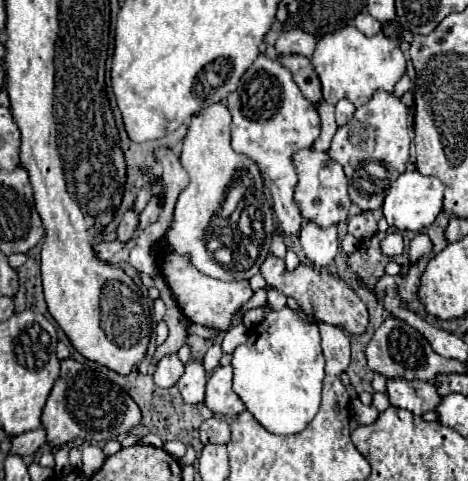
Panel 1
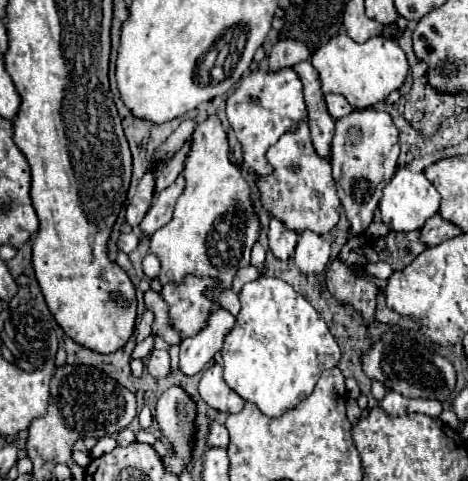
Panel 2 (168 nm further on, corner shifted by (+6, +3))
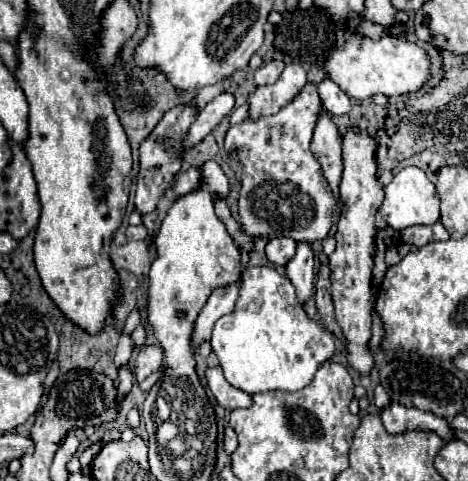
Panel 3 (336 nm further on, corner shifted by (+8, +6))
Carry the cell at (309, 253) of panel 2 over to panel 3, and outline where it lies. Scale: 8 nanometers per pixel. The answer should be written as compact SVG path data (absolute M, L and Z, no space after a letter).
M298 244L294 258L286 264L286 276L296 288L296 294L300 298L300 304L304 304L314 286L314 270L316 270L316 256L310 244Z

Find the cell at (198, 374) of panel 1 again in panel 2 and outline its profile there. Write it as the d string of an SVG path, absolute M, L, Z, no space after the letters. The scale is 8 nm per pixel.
M214 309L206 321L206 327L200 329L194 337L182 339L180 343L180 369L186 375L196 375L220 349L224 335L232 329L234 315L228 309Z

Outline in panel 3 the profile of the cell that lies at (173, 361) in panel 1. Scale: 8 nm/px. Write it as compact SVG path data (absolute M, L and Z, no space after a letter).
M146 346L138 356L136 356L136 366L134 374L138 382L148 378L152 372L160 370L164 364L164 350L160 346Z

